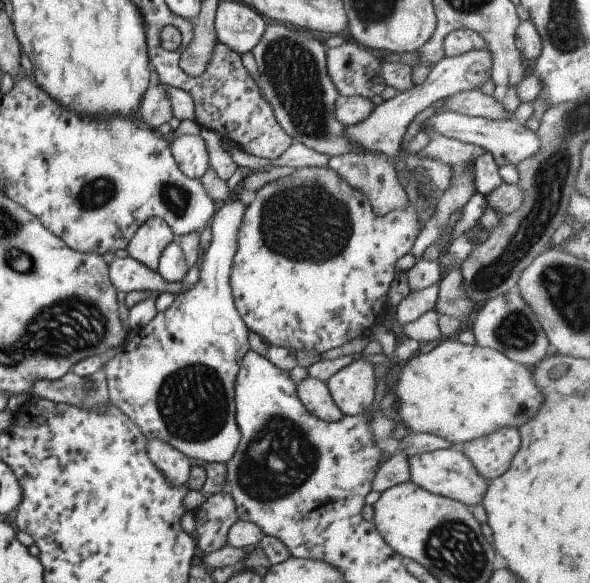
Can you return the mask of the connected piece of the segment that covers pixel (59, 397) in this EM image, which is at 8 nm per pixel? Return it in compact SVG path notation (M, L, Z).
M96 371L89 378L78 377L74 373L66 372L58 380L36 379L30 387L35 397L48 399L53 403L68 405L82 405L86 409L106 407L109 399L104 372Z

